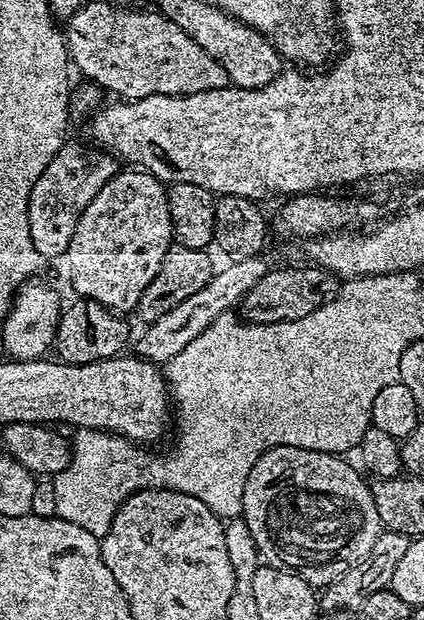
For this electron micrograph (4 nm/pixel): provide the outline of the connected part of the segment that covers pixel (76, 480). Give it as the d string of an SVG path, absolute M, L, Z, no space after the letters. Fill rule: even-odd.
M79 429L76 437L71 441L71 462L60 473L54 474L55 481L55 509L54 512L61 519L69 523L77 523L77 527L85 527L92 535L102 539L113 523L113 517L125 503L129 495L139 489L145 489L156 484L155 469L147 458L143 449L138 449L138 444L132 443L128 438L117 432L108 432L106 429Z

